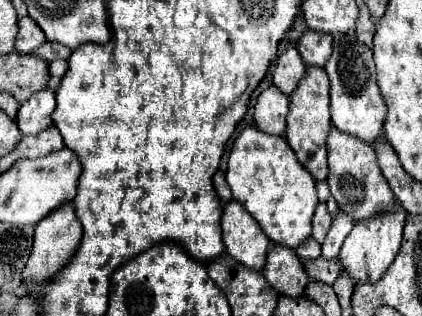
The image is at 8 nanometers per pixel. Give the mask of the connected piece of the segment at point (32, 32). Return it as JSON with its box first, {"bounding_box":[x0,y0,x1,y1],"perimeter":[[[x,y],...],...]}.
{"bounding_box":[16,17,46,55],"perimeter":[[[22,17],[20,23],[18,23],[18,27],[20,27],[18,37],[16,37],[16,51],[18,53],[28,55],[28,53],[32,53],[34,49],[38,49],[46,41],[42,29],[30,17]]]}

